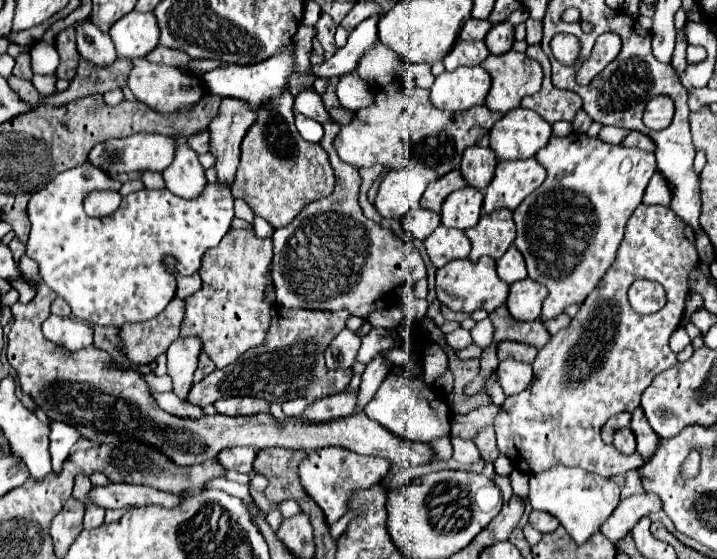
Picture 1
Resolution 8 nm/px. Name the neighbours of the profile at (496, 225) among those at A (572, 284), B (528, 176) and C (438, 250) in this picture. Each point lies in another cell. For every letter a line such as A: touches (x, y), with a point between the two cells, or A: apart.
A: touches (515, 227)
B: touches (498, 209)
C: touches (470, 243)

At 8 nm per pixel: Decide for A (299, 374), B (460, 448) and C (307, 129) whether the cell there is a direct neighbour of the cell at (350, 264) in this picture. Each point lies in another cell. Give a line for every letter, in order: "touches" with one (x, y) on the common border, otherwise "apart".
A: touches (312, 309)
B: apart
C: touches (323, 133)

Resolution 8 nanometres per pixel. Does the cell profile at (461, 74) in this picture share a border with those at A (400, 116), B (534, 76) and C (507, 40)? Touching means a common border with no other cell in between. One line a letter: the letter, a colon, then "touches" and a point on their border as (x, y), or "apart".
A: touches (449, 110)
B: touches (491, 81)
C: apart

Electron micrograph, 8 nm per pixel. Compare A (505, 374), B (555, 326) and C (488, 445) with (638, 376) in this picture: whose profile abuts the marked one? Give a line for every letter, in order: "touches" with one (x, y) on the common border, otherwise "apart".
A: touches (526, 387)
B: touches (563, 328)
C: touches (496, 440)

